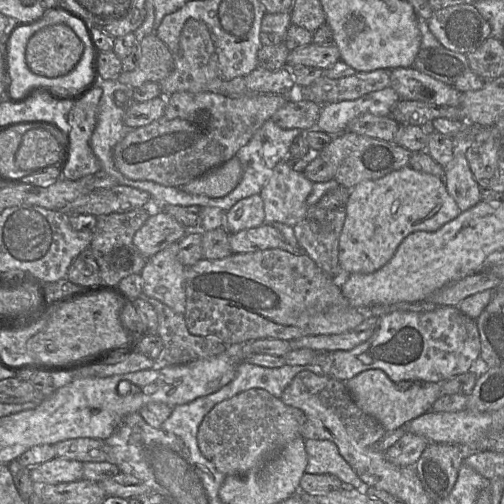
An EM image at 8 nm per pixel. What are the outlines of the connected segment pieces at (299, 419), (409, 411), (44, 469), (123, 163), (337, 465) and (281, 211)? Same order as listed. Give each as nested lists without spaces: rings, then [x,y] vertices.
[[[249,389],[216,404],[205,415],[197,431],[197,444],[202,455],[225,476],[244,475],[298,437],[305,422],[302,410],[285,405],[263,389]]]
[[[369,369],[349,379],[345,385],[363,412],[375,418],[385,431],[393,431],[429,412],[436,400],[443,396],[443,382],[424,383],[409,390],[401,390],[382,370]]]
[[[59,457],[30,469],[31,480],[37,485],[75,482],[83,479],[83,463]]]
[[[176,92],[166,97],[166,109],[157,120],[132,128],[113,149],[117,169],[131,180],[152,181],[164,186],[181,187],[235,156],[255,132],[292,97],[289,93],[253,94],[226,97],[212,92]]]
[[[306,439],[304,444],[307,452],[307,474],[332,474],[338,477],[345,487],[364,490],[363,482],[332,441]]]
[[[285,160],[280,161],[259,193],[264,204],[265,223],[295,226],[306,215],[306,200],[312,187],[313,183],[303,172],[292,170]]]

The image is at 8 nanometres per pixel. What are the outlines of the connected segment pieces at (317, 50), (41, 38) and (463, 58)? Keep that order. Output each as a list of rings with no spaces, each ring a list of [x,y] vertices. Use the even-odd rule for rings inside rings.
[[[309,44],[290,51],[287,67],[317,67],[325,70],[340,60],[339,49],[335,46]]]
[[[54,24],[39,30],[29,39],[25,60],[33,73],[56,78],[69,74],[83,52],[83,42],[69,26]]]
[[[442,46],[421,49],[412,67],[455,88],[462,94],[479,90],[486,83],[486,80],[471,70],[467,55]]]

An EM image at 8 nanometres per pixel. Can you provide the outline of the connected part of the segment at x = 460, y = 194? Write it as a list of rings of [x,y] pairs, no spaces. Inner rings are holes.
[[[458,147],[452,161],[444,167],[443,180],[461,212],[481,201],[481,188],[474,179],[463,151]]]

